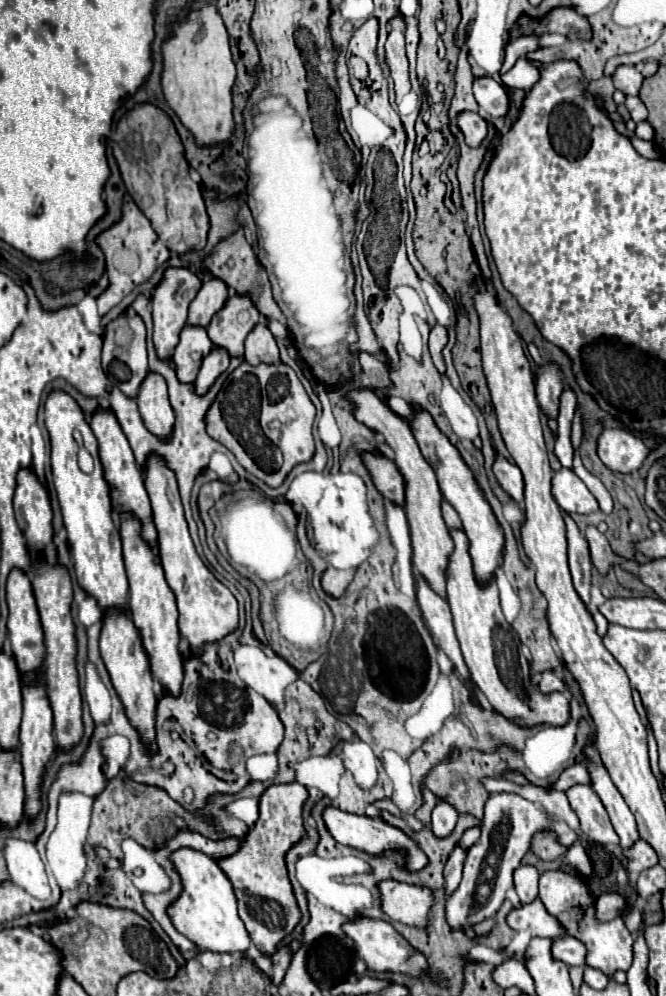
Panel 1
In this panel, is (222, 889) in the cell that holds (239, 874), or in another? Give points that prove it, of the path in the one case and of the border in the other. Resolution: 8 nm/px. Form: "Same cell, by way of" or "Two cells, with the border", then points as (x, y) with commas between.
Two cells, with the border (218, 863), (218, 866), (222, 868), (224, 874), (230, 879), (234, 887), (234, 892), (238, 899), (238, 912), (244, 923)

